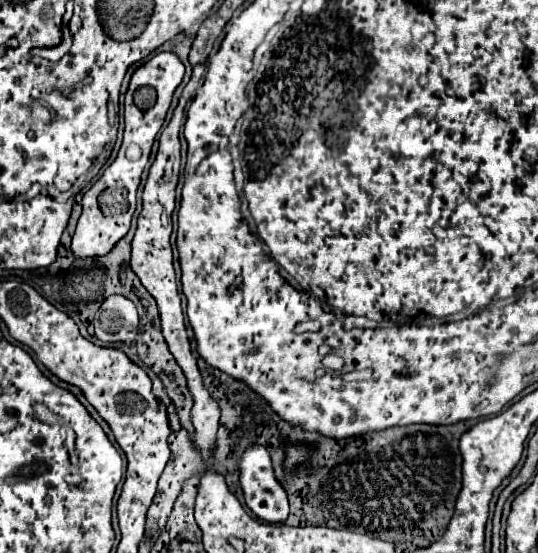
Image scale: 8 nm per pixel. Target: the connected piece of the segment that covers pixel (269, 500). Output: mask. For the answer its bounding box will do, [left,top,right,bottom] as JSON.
[240,444,288,524]

